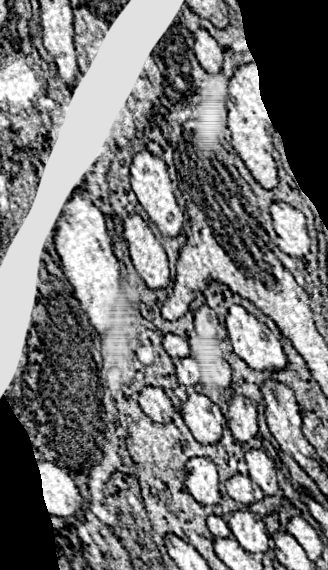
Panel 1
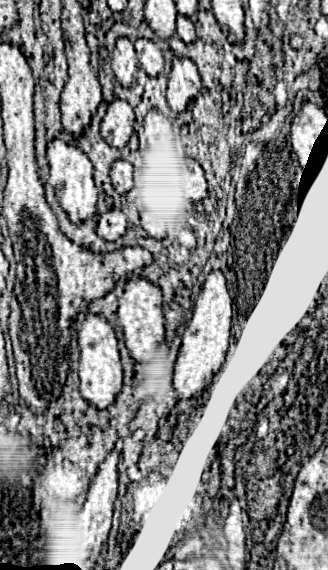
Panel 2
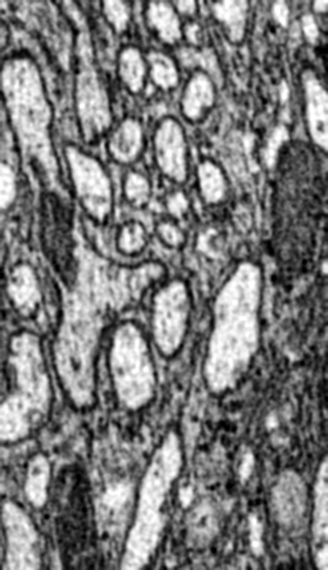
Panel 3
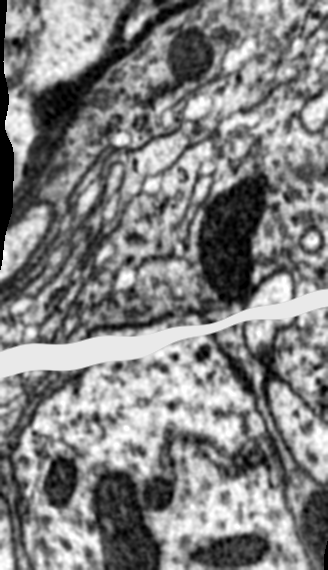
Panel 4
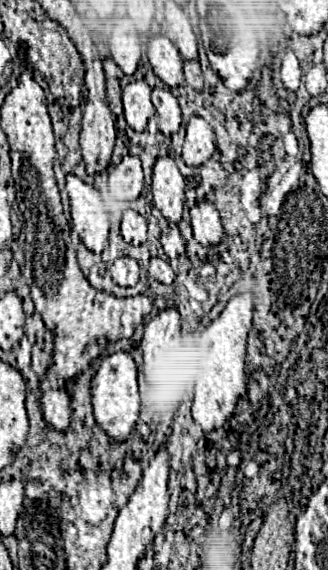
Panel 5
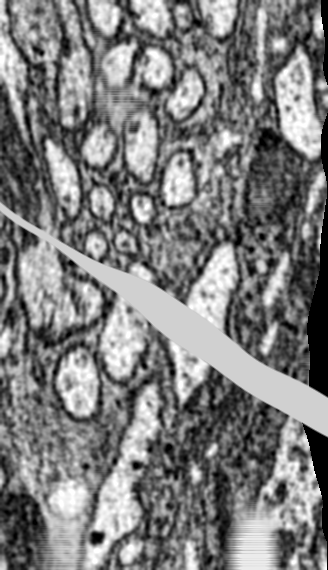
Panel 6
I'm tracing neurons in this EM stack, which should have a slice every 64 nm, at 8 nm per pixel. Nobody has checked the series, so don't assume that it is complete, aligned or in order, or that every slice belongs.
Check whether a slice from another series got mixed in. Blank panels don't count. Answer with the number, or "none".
4

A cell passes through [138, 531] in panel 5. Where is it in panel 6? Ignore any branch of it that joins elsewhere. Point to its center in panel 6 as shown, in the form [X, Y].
[119, 514]

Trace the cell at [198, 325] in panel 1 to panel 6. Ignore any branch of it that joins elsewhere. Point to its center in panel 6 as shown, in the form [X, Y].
[96, 247]

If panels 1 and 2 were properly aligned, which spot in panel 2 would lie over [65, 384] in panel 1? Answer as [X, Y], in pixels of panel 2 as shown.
[261, 249]

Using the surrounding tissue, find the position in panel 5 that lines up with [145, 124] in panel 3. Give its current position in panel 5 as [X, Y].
[146, 167]

